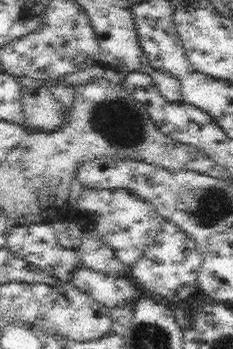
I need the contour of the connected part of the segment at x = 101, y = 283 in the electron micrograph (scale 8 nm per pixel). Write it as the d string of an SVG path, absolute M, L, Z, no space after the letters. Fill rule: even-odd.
M81 262L73 266L68 283L112 310L119 305L130 307L142 293L131 279L117 280L111 276L102 275Z

